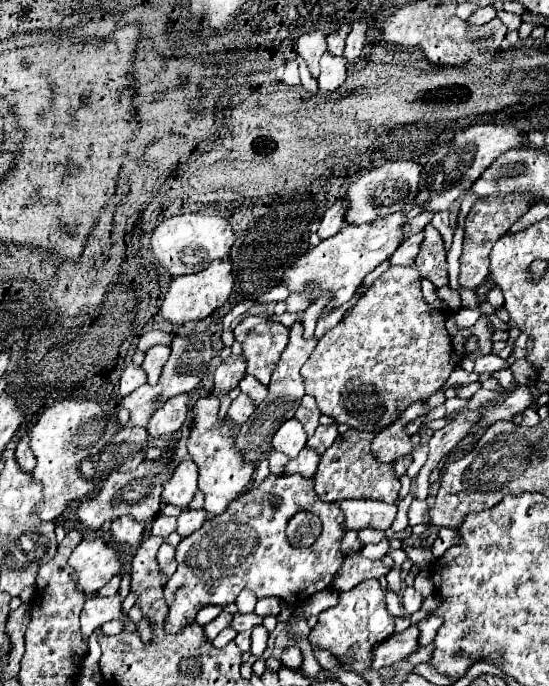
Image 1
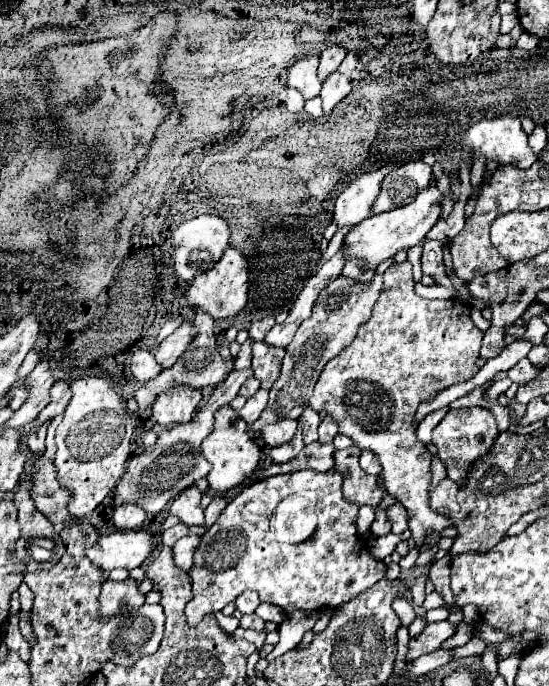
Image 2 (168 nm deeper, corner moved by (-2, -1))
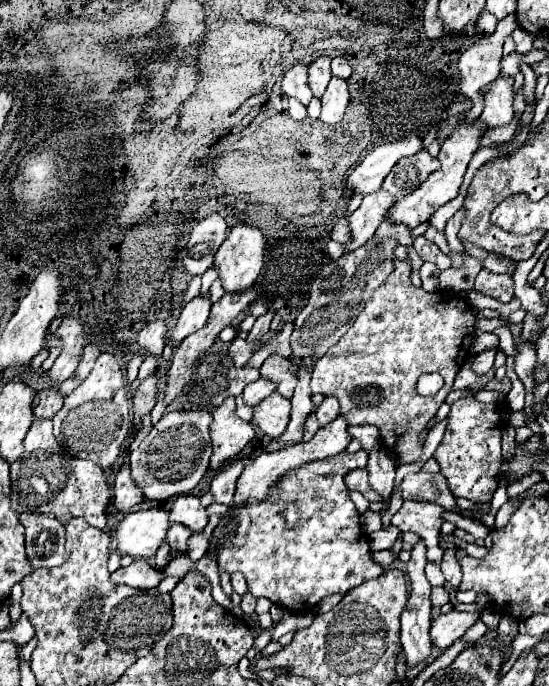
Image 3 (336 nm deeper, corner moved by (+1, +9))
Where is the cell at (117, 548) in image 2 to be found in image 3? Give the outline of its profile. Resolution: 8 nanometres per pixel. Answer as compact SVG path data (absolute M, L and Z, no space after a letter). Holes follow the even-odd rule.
M150 508L126 514L114 530L116 550L122 556L128 554L136 560L150 558L166 540L166 530L170 524L172 522L168 520L168 512L164 508Z

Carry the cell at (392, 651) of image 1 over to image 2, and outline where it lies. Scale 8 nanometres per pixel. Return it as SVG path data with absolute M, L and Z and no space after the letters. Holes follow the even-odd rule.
M447 620L437 622L437 624L427 624L425 630L415 640L409 642L409 654L407 654L407 658L415 660L415 658L419 658L423 654L439 650L441 644L455 634L455 630L457 630L457 626L447 622Z

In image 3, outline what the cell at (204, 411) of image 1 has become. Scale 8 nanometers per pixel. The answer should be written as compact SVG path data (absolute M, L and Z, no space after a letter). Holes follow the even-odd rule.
M234 398L224 400L220 408L212 410L214 422L210 424L210 436L212 436L212 458L210 458L210 470L220 470L226 462L234 460L256 436L250 422L244 422L236 414L236 402Z

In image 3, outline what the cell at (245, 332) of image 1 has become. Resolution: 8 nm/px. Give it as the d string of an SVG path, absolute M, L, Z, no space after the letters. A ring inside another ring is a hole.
M276 354L268 356L260 368L260 376L272 380L284 398L292 398L294 386L296 386L296 376L294 376L294 366L288 358L276 356Z

